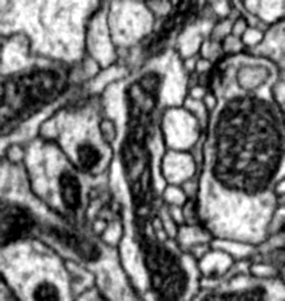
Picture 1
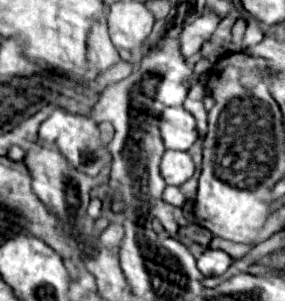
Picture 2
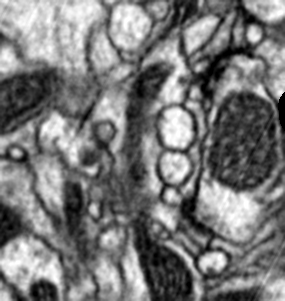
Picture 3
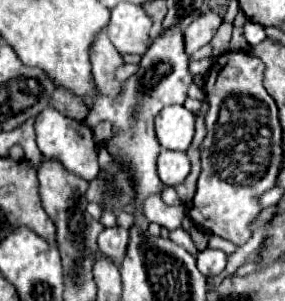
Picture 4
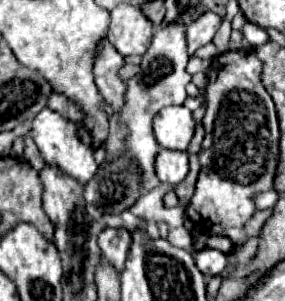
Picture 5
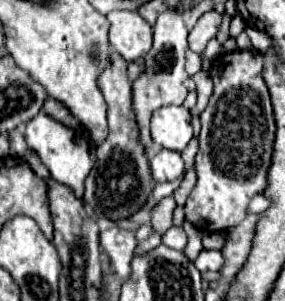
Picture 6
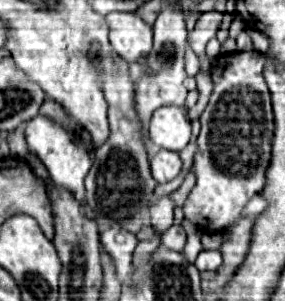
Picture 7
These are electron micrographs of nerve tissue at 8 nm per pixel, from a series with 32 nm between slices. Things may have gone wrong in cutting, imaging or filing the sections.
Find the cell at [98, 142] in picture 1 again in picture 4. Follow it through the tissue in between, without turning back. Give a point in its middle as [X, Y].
[69, 141]

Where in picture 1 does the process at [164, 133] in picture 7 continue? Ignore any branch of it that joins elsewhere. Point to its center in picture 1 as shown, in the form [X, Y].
[180, 130]

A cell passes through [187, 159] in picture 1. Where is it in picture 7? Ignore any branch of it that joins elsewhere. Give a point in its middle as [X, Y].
[165, 166]

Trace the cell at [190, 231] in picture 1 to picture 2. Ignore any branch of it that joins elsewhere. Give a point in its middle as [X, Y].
[195, 233]

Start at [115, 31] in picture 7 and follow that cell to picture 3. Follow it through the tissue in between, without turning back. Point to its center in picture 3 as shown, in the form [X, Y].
[129, 27]

